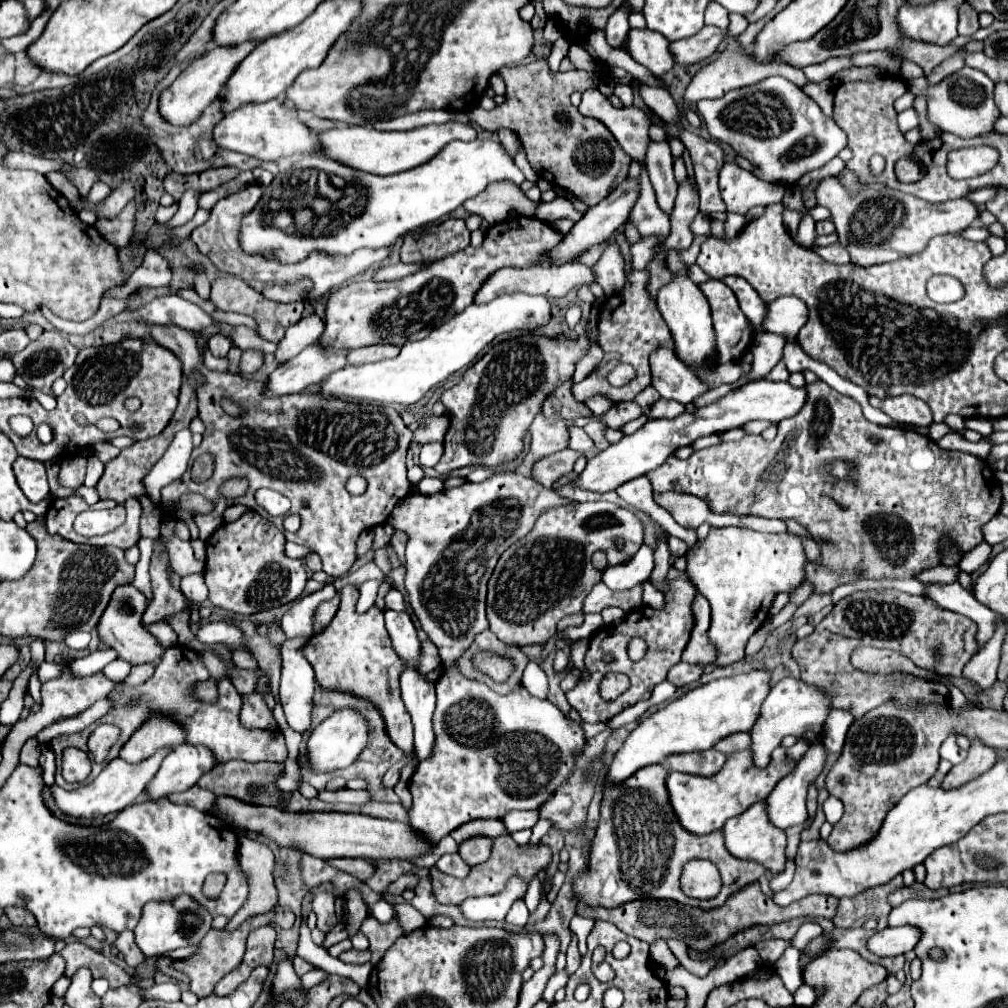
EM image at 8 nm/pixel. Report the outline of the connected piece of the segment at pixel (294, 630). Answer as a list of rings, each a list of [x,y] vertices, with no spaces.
[[[328,582],[322,590],[296,600],[294,606],[282,618],[282,630],[284,630],[286,638],[292,638],[292,636],[310,638],[312,636],[312,616],[314,616],[318,604],[334,598],[334,594],[336,594],[336,588],[332,582]]]

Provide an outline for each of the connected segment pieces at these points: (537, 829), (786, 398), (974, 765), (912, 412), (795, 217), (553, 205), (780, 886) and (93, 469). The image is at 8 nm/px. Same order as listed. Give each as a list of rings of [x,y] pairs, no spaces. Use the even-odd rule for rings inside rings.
[[[538,820],[538,824],[532,828],[532,838],[530,838],[530,842],[532,842],[532,844],[540,842],[540,840],[542,840],[542,836],[552,828],[550,824],[552,824],[550,820]]]
[[[770,380],[750,382],[712,404],[696,408],[694,412],[684,412],[672,420],[654,420],[654,418],[648,420],[632,436],[624,436],[616,444],[610,444],[606,450],[590,458],[584,472],[578,478],[574,478],[572,484],[584,490],[592,490],[592,492],[616,490],[620,484],[634,480],[638,476],[644,476],[650,470],[662,466],[678,448],[692,446],[702,436],[722,434],[722,432],[740,428],[752,420],[780,422],[782,418],[790,418],[798,414],[804,400],[806,400],[806,390],[792,388],[788,382],[770,382]]]
[[[974,740],[968,750],[966,760],[952,766],[952,770],[946,774],[946,778],[942,782],[942,788],[948,790],[948,788],[966,784],[968,780],[980,776],[984,770],[990,770],[996,764],[996,760],[998,760],[996,750],[992,750],[990,746],[984,746],[984,742],[980,742],[980,740]]]
[[[870,396],[870,404],[884,410],[890,418],[894,418],[902,426],[930,426],[932,410],[926,402],[916,396],[896,396],[896,398],[876,398]]]
[[[786,210],[784,212],[784,226],[788,228],[788,232],[794,236],[798,226],[800,226],[800,220],[802,220],[802,214],[800,212],[794,212],[794,210]]]
[[[556,198],[548,204],[538,204],[534,210],[534,218],[544,220],[544,222],[554,222],[558,218],[570,218],[574,223],[582,218],[580,212],[574,210],[574,206],[562,198]]]
[[[788,860],[786,862],[786,868],[784,868],[784,872],[782,874],[778,874],[778,876],[774,876],[772,880],[770,880],[770,890],[776,894],[776,892],[780,892],[780,890],[784,890],[790,882],[792,882],[792,876],[794,876],[794,862],[792,860]]]
[[[92,456],[92,462],[88,462],[88,470],[86,470],[86,480],[84,480],[84,486],[94,486],[100,476],[102,476],[102,470],[104,470],[104,464]]]

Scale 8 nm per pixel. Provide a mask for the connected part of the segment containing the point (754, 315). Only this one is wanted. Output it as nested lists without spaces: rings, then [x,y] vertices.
[[[726,276],[726,278],[722,278],[722,282],[726,286],[730,286],[732,292],[736,294],[738,306],[744,312],[744,316],[756,328],[762,328],[762,318],[764,318],[764,312],[766,312],[766,302],[762,302],[762,298],[758,298],[756,290],[746,280],[742,280],[738,276]]]

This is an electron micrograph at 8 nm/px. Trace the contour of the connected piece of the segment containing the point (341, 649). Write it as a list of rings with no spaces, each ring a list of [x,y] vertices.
[[[346,584],[342,588],[340,608],[334,620],[324,632],[310,638],[304,648],[304,654],[316,672],[316,680],[324,688],[344,690],[372,700],[386,720],[388,736],[392,738],[392,742],[404,752],[410,752],[414,748],[414,734],[398,684],[398,678],[402,674],[402,662],[398,662],[398,654],[394,654],[394,648],[390,646],[390,636],[384,628],[384,612],[372,606],[364,614],[358,614],[358,596],[360,592],[354,584]]]

